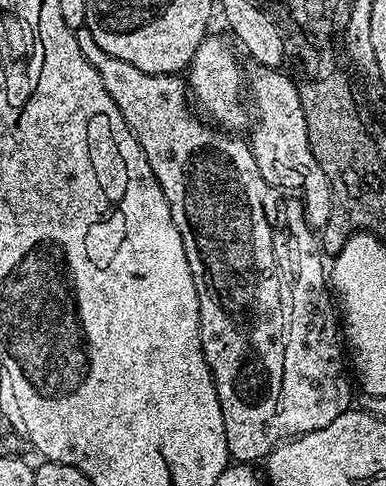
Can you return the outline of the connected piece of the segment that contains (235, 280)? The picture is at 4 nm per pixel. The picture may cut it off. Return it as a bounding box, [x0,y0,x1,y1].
[76,27,351,462]

